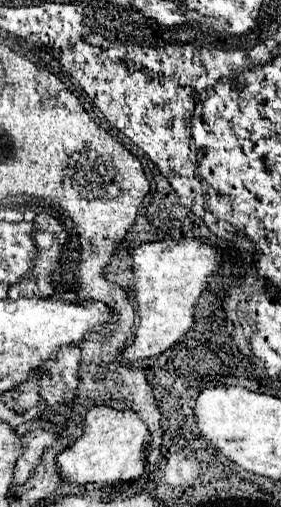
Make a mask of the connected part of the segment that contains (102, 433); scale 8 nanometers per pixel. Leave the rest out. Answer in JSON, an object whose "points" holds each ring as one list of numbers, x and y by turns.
{"points":[[93,406,87,412,83,436,57,456,57,470,73,486,91,482,107,486,117,486,119,482,127,484,143,474,149,440,151,432,147,430,145,422,141,422,137,412]]}

